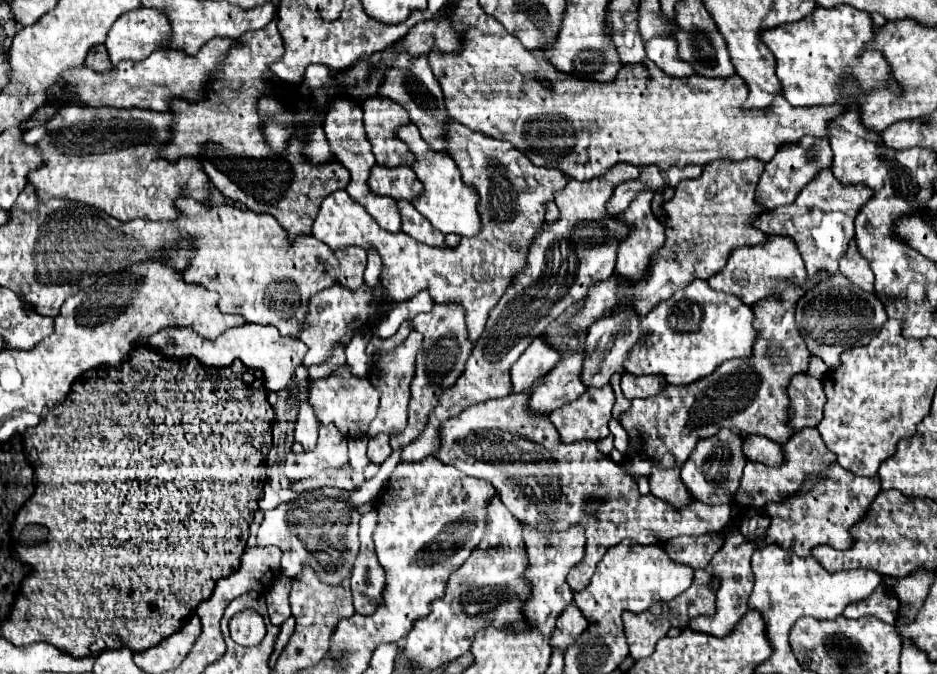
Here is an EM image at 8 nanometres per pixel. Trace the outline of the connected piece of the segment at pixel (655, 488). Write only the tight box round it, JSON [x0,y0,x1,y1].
[650,462,696,506]

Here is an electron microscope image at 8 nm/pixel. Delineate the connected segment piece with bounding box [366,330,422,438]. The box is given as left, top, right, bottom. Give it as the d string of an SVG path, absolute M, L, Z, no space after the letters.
M412 330L410 336L400 346L396 346L390 354L386 354L374 362L368 378L370 378L372 386L380 392L380 406L378 406L376 418L372 420L372 424L366 432L368 438L374 438L376 434L382 434L382 432L388 436L394 436L406 428L406 410L408 410L408 402L410 402L410 382L414 378L414 360L416 360L416 354L420 348L422 348L422 334Z

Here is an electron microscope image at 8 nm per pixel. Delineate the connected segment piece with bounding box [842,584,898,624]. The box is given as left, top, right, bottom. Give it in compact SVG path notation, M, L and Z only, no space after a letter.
M880 586L880 590L864 602L854 602L846 606L842 612L846 618L860 618L860 616L878 616L878 620L886 624L894 624L898 618L898 600L890 586Z

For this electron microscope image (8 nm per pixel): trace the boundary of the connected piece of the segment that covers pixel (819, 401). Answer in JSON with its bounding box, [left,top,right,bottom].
[786,374,826,430]

